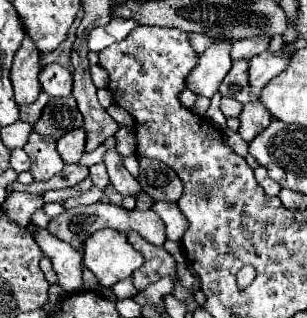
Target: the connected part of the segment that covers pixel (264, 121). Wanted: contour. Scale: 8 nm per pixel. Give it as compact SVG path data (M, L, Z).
M254 100L250 104L244 106L242 114L240 114L240 128L238 134L242 136L244 142L252 142L254 136L258 136L258 132L262 132L268 124L270 124L270 112L266 112L266 108L262 108L260 100Z

